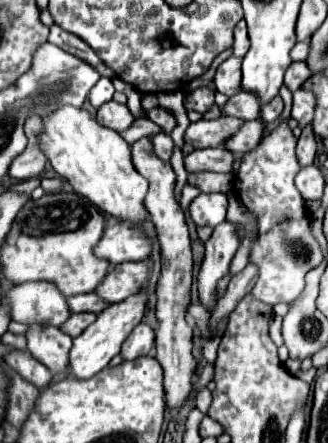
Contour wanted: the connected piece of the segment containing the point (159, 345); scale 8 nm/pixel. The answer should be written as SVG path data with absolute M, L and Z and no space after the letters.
M142 138L132 146L132 164L150 182L144 206L150 212L162 248L162 276L156 288L158 296L156 316L160 322L160 328L156 332L156 352L158 352L156 360L164 370L166 404L170 408L178 408L188 400L192 392L192 374L196 368L196 358L192 356L192 328L186 324L184 318L186 308L190 304L190 286L192 286L192 252L190 252L188 226L184 222L184 212L174 194L176 174L168 162L158 160L154 152L150 152L150 138Z

